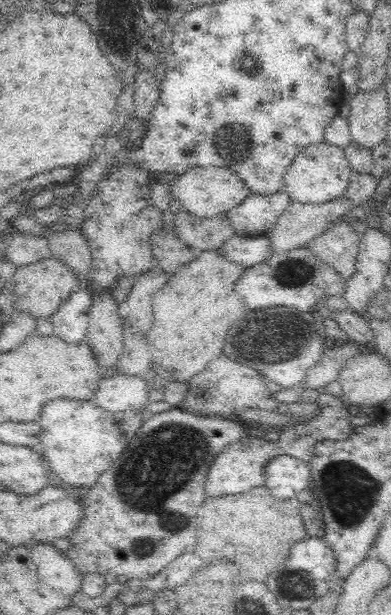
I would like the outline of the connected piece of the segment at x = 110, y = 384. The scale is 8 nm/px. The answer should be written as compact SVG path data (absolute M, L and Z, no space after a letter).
M115 375L99 381L89 402L107 412L141 410L147 403L149 384L137 376Z

